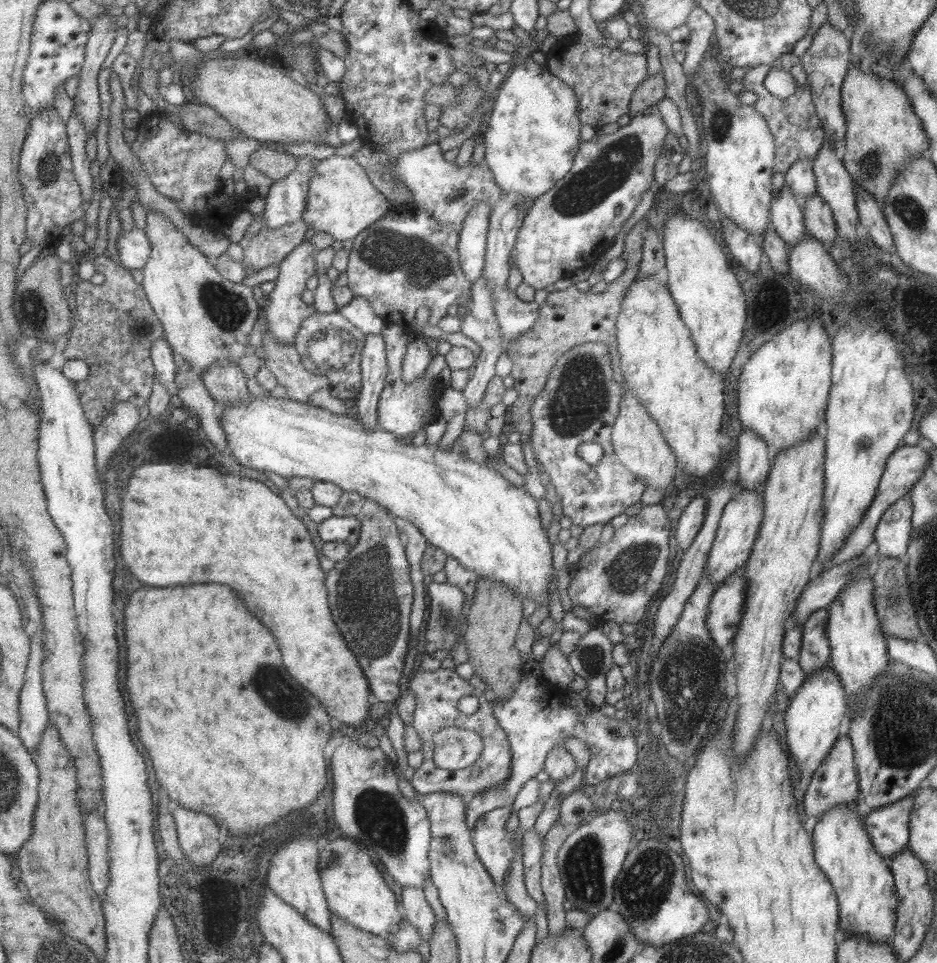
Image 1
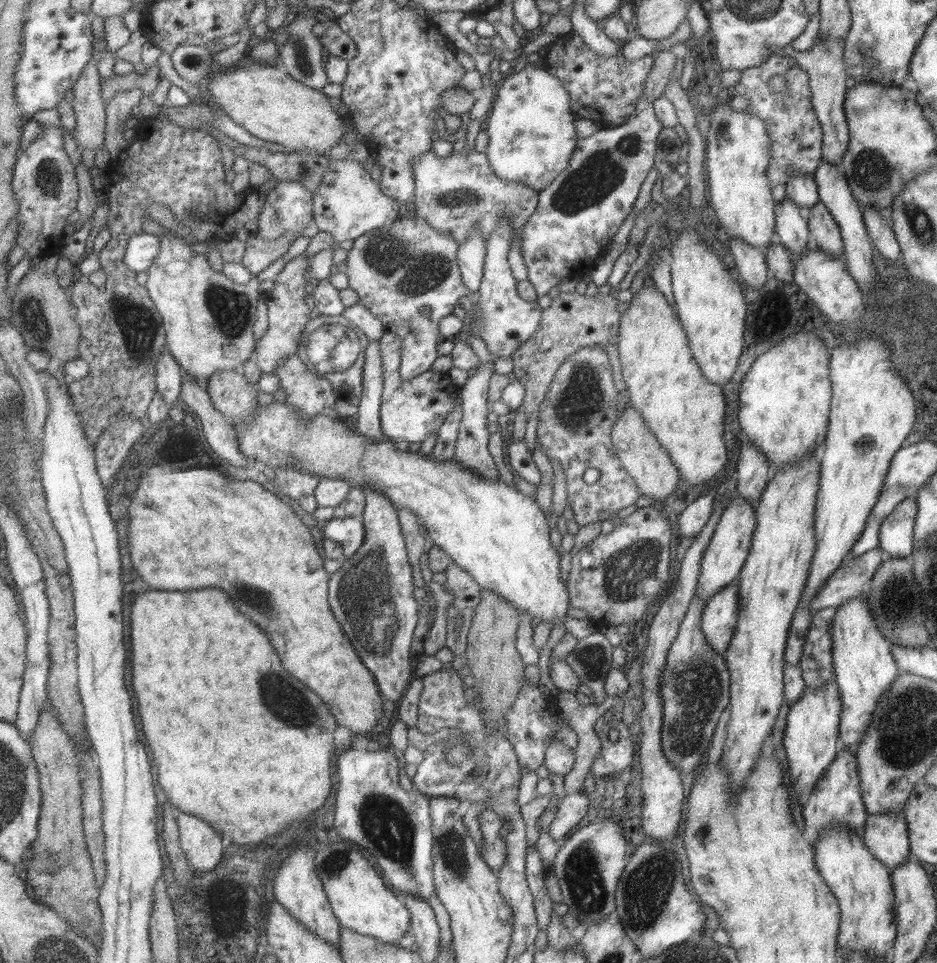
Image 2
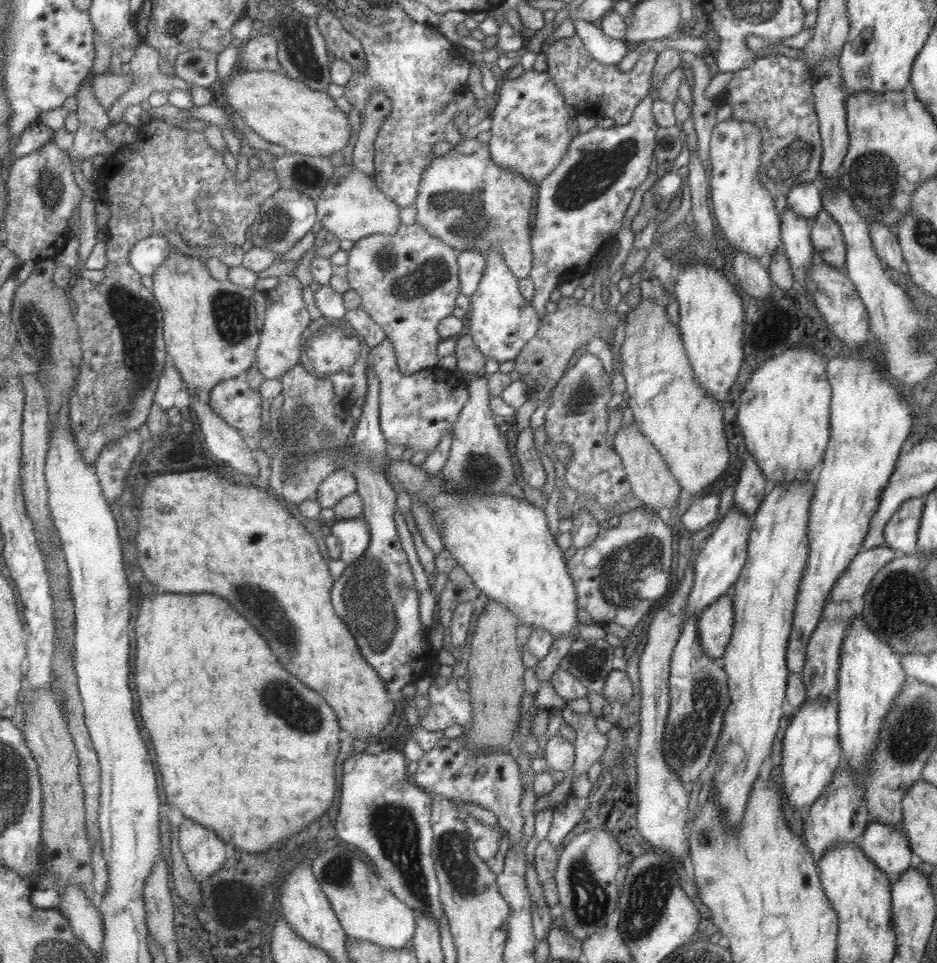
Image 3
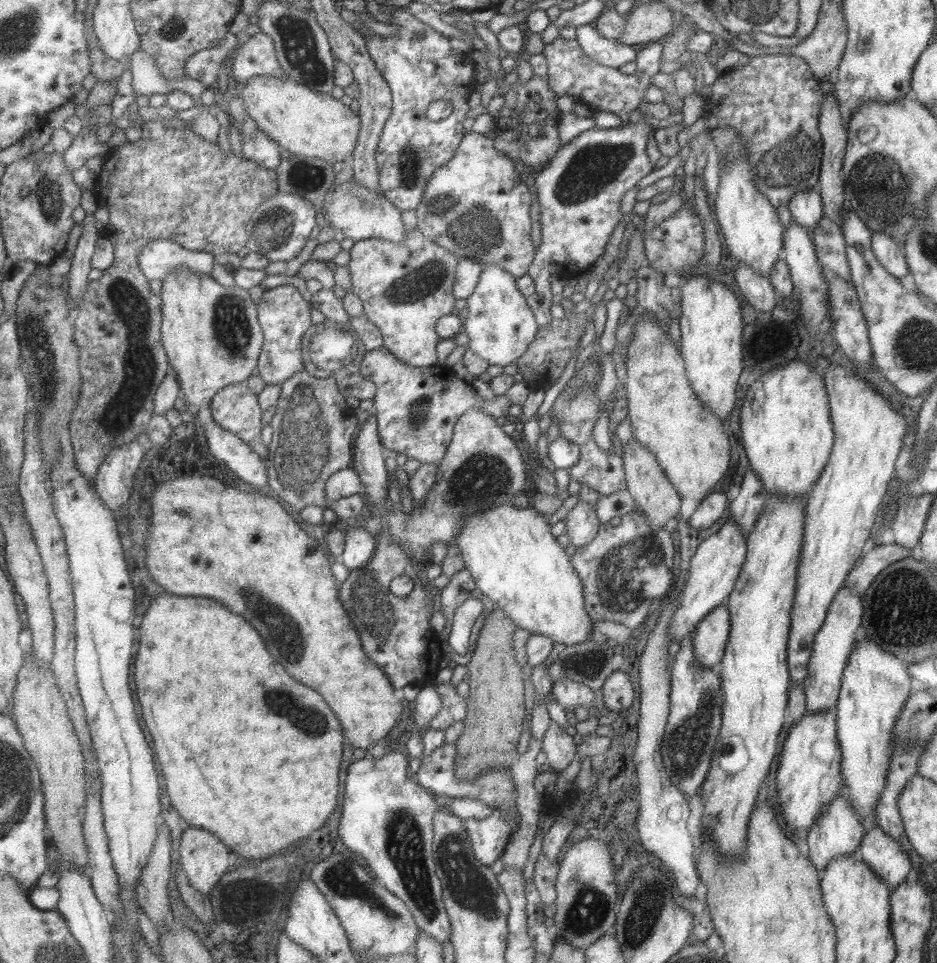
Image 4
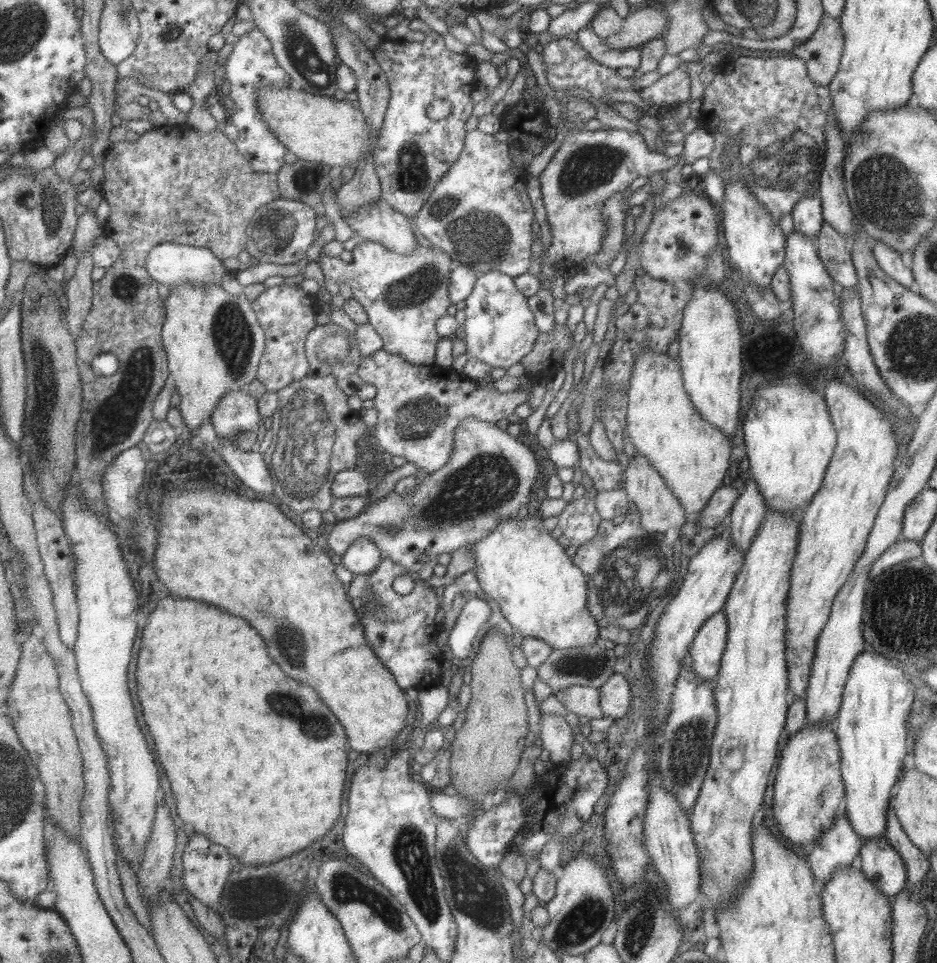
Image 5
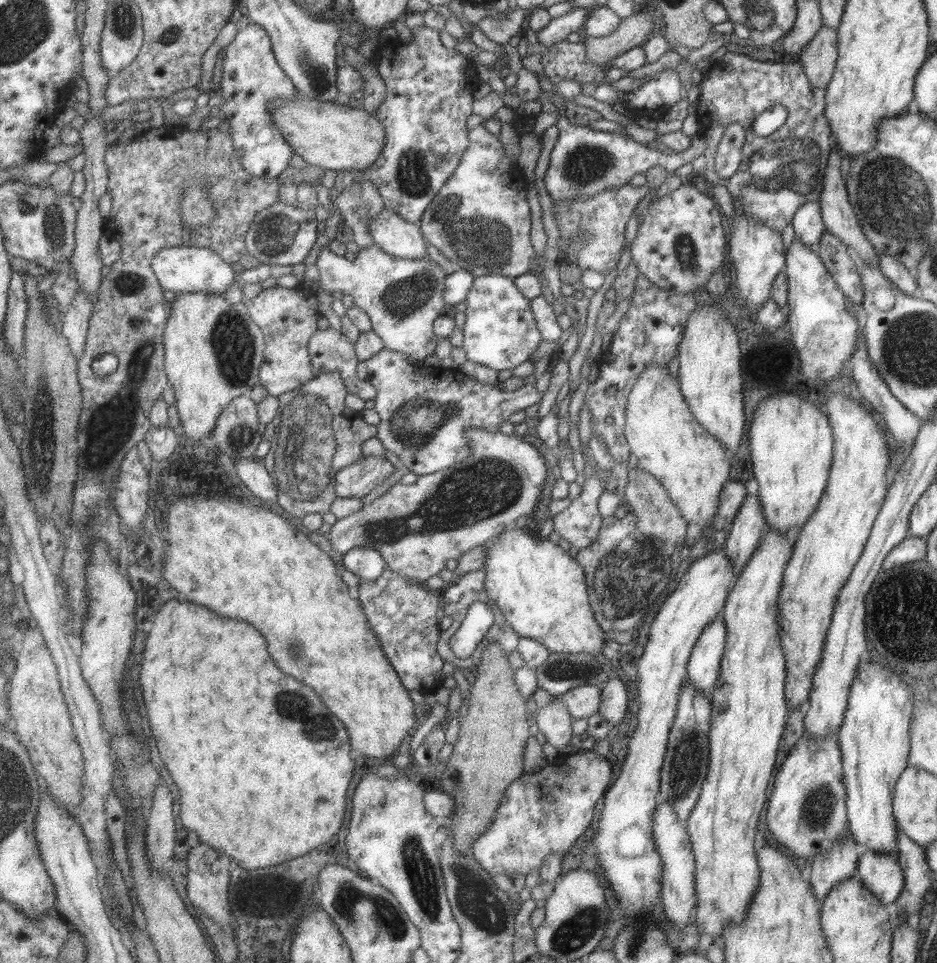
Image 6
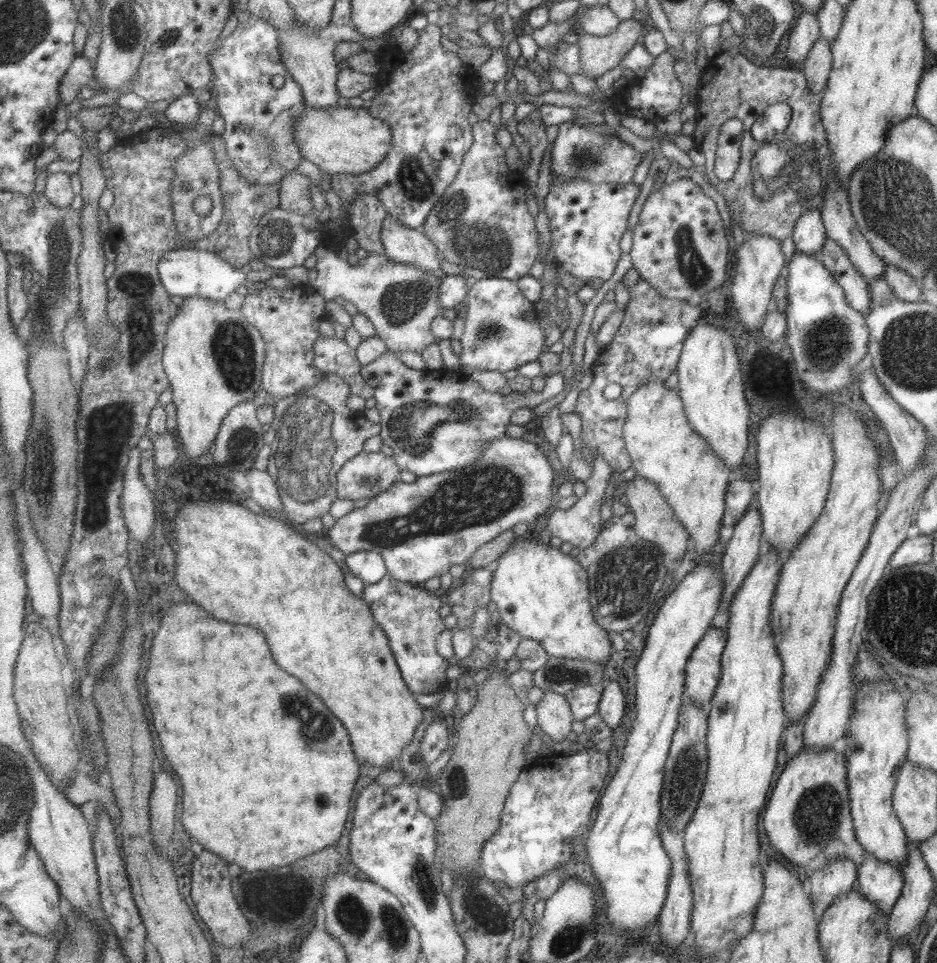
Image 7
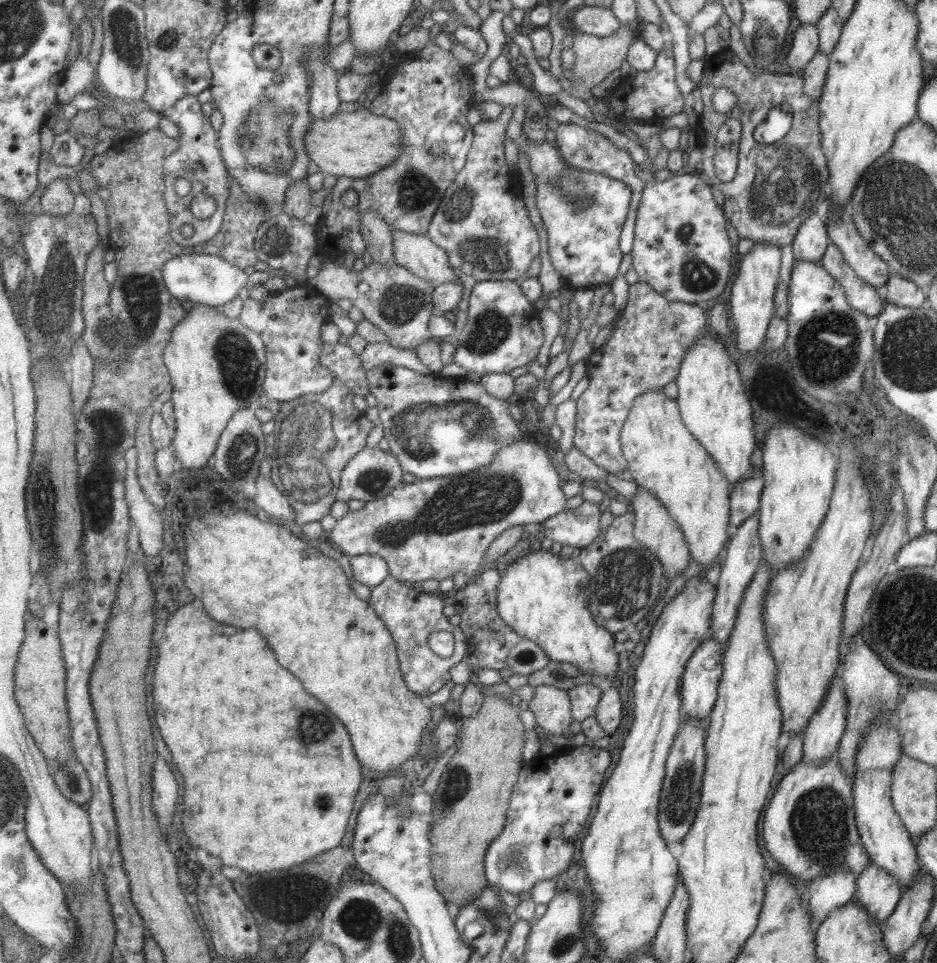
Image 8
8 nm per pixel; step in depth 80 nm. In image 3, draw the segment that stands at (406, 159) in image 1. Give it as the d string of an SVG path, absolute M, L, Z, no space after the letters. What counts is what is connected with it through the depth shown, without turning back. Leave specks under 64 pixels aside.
M475 139L461 140L456 148L429 161L421 173L414 200L416 221L429 234L452 246L457 252L477 249L486 256L491 249L495 249L502 254L505 264L515 278L525 278L531 270L529 214L533 202L533 188L520 174L493 164L488 144L478 143Z

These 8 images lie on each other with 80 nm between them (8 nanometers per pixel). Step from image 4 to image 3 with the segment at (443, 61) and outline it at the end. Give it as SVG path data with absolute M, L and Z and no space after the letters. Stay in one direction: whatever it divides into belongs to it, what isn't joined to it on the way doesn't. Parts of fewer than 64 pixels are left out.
M362 3L361 9L367 20L361 20L355 15L343 15L340 18L343 30L360 42L365 61L364 73L354 70L354 74L343 85L343 96L352 108L360 111L360 118L361 110L374 88L378 88L391 102L390 113L381 120L381 126L373 141L374 174L371 177L385 196L388 196L399 208L404 208L414 203L421 173L426 169L429 161L435 158L431 150L433 144L445 141L456 148L456 144L461 141L459 127L463 115L452 102L452 96L466 88L469 63L465 61L462 51L452 42L448 42L436 27L415 22L399 5L369 4L369 7L364 8Z

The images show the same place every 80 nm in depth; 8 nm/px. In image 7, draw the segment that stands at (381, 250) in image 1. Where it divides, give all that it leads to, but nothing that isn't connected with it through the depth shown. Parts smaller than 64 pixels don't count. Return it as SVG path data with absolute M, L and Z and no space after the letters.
M319 243L313 251L316 263L314 265L317 275L309 285L324 294L326 299L334 299L337 296L351 302L358 313L364 314L371 322L375 335L385 344L388 351L409 355L410 352L421 353L429 344L436 343L437 339L430 332L430 325L436 314L440 314L441 306L437 302L437 288L441 283L439 277L422 271L410 264L397 263L388 259L385 255L367 253L356 266L349 265L345 257L337 256L335 250L331 250L326 244Z

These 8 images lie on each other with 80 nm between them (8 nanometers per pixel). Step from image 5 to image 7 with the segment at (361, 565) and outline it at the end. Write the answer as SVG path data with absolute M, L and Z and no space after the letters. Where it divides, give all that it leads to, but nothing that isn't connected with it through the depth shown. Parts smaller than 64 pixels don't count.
M358 550L346 555L344 561L348 572L360 578L363 584L379 582L387 573L384 560L378 552Z

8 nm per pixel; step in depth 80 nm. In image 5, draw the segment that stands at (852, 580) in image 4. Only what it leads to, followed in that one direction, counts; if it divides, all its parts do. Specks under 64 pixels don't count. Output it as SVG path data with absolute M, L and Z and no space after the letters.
M900 539L887 545L881 554L878 554L874 561L869 565L868 578L881 574L890 566L901 562L902 560L917 558L921 554L920 543L914 540Z

